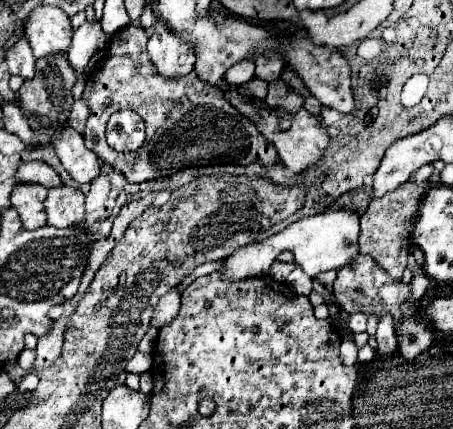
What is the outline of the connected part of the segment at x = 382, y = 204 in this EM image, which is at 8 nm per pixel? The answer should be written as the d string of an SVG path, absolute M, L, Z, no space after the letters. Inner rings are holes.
M424 165L420 167L416 173L412 173L410 181L404 187L398 187L396 191L382 195L380 199L372 199L368 211L362 215L360 227L360 253L370 255L380 269L384 269L390 277L400 279L400 273L406 267L408 255L410 255L410 231L412 231L412 223L416 221L418 215L418 207L422 201L422 195L426 195L428 185L430 185L430 175L434 173L432 165Z

